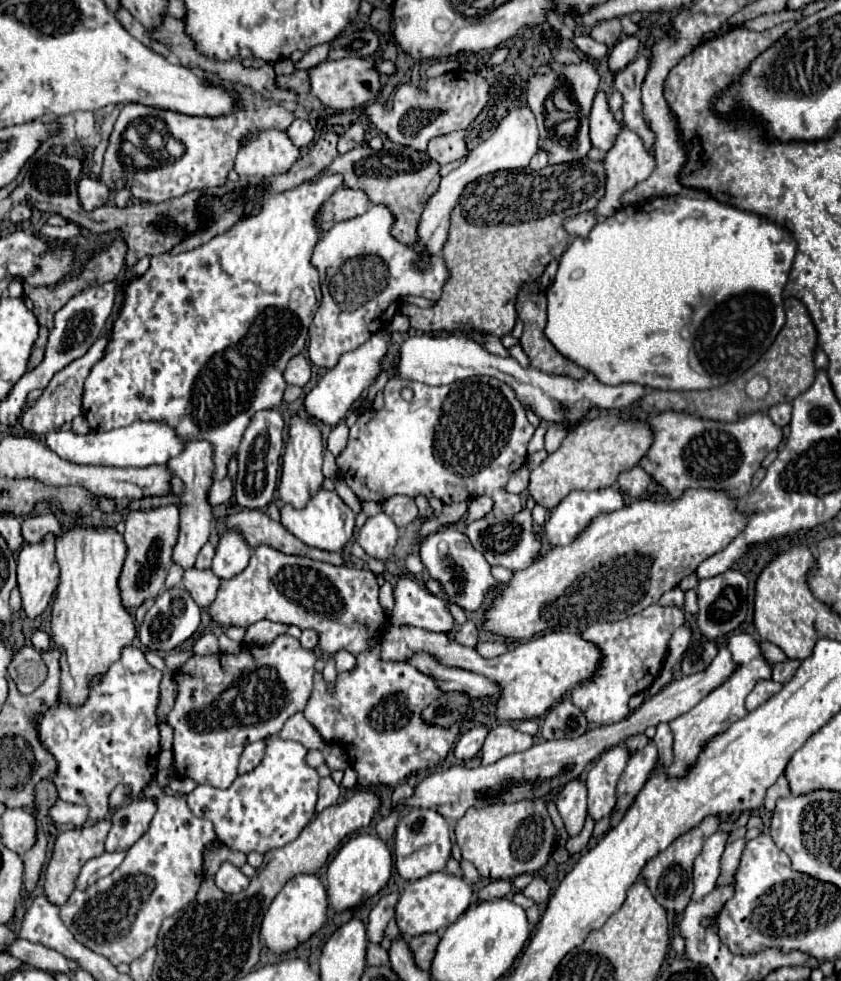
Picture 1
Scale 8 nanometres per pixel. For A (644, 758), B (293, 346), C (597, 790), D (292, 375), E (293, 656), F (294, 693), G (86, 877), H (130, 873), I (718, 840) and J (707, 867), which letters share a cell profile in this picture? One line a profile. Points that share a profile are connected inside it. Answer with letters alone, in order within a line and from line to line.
A
B
C
D
E F
G
H
I J

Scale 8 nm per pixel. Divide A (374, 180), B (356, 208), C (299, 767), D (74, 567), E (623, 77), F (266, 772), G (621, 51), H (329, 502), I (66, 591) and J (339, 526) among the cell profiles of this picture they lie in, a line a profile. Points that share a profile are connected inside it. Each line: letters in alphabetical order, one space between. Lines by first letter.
A
B
C F
D I
E
G
H J

